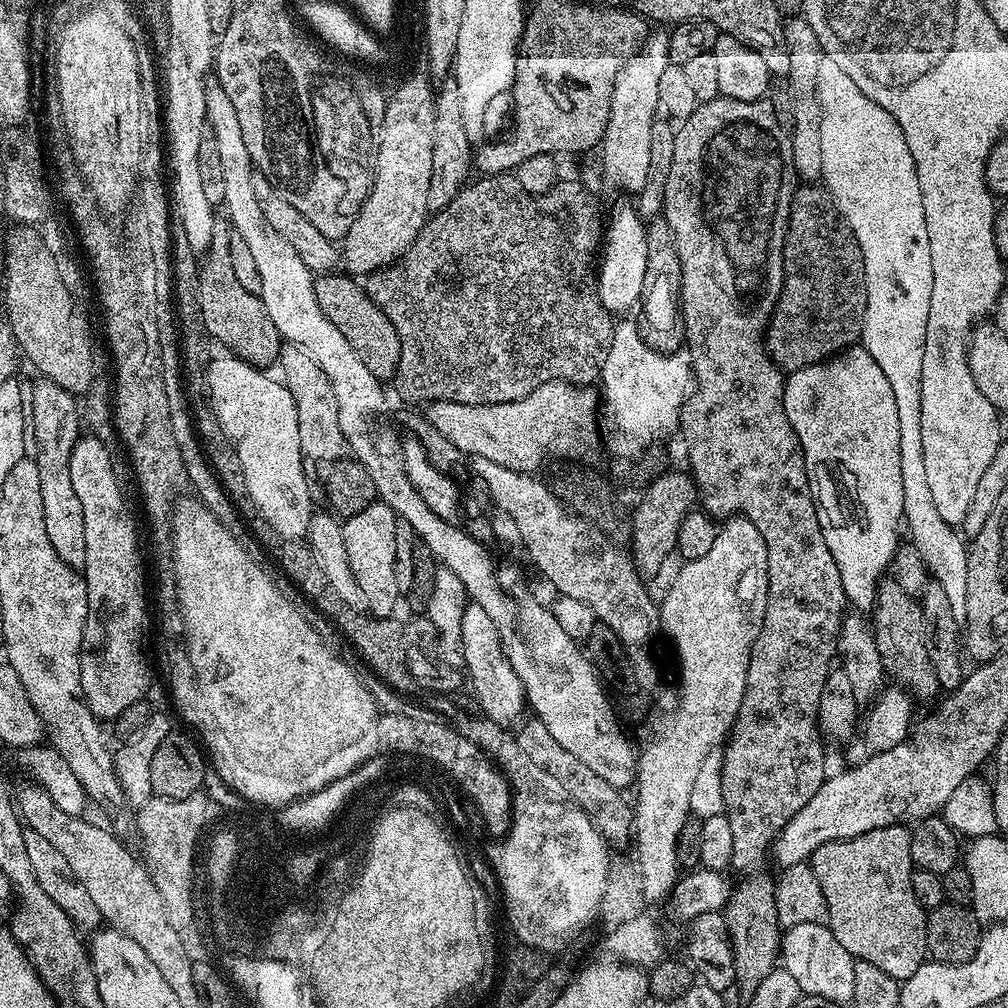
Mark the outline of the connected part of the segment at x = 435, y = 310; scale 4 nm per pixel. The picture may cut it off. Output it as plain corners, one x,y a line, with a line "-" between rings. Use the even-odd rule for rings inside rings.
501,174
499,176
481,175
480,180
473,179
471,183
460,189
460,193
448,203
448,207
444,208
438,213
429,215
427,222
424,224
424,229
418,234
418,238
414,238
414,242
406,250
406,262
397,260
396,263
388,265
386,268
379,268
376,272
369,272
366,279
363,281
365,290
370,294
370,298
378,306
378,310
382,310
382,314
386,314
386,318
390,318
390,322
394,326
394,330
398,330
398,338
400,339
400,357
398,358
398,370
394,377
394,385
396,384
396,392
404,400
409,400
412,404
420,404
419,406
427,405
433,400
445,400
446,402
462,402
463,404
501,404
502,402
514,402
518,398
526,398
526,394
530,394
534,390
538,390
538,386
542,386
551,380
566,380
570,384
582,384
585,386
592,386
599,381
600,372
604,368
606,362
606,354
610,354
610,346
614,338
614,320
605,308
600,305
600,297
596,294
596,285
598,283
598,264
518,264
518,260
512,260
512,254
516,256
520,252
520,244
524,242
524,204
526,202
535,202
536,194
528,192
522,186
522,182
518,182
518,178
514,174
-
416,248
420,248
420,252
426,252
424,262
428,264
408,264
408,260
422,260
422,258
414,258

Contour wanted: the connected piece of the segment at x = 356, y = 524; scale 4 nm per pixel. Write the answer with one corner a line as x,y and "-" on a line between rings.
382,503
366,506
359,514
347,517
343,521
346,555
356,576
359,595
366,601
367,607
376,617
391,617
396,611
396,603
402,600
398,590
398,581
394,579
396,561
396,522
394,509

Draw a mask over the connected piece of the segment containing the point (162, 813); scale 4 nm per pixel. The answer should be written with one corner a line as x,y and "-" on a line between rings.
203,791
190,794
181,800
167,800
153,795
152,799
139,805
136,828
140,831
140,844
144,847
143,863
152,874
152,881
164,903
170,926
176,932
184,933
196,922
198,909
191,900
192,879
190,872
195,867
198,855
196,843
208,816
210,801

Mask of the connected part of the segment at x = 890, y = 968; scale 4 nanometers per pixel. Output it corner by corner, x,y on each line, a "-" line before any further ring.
895,824
894,826
882,826
878,830
870,830
866,834
858,834
858,838
839,840
838,842
826,842
826,846
818,846
818,850
814,850
814,854
810,858
814,875
818,877
818,883
822,885
822,894
826,894
826,910
828,911
826,923
834,934
834,938
838,938
840,945
850,953
853,960
871,962
873,966
878,966
878,970
890,974
890,978
901,982
908,980
910,974
914,974
914,970
918,970
918,966
925,963
928,950
926,946
926,922
928,921
928,912
918,902
918,898
914,898
914,886
912,885
914,865
912,863
912,855
910,854
911,841
911,831
909,831
905,825

